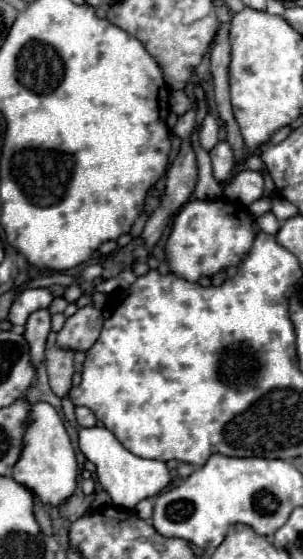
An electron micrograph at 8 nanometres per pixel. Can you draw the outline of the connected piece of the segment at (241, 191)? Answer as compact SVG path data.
M243 169L223 185L223 195L249 207L263 195L263 175L259 171Z

